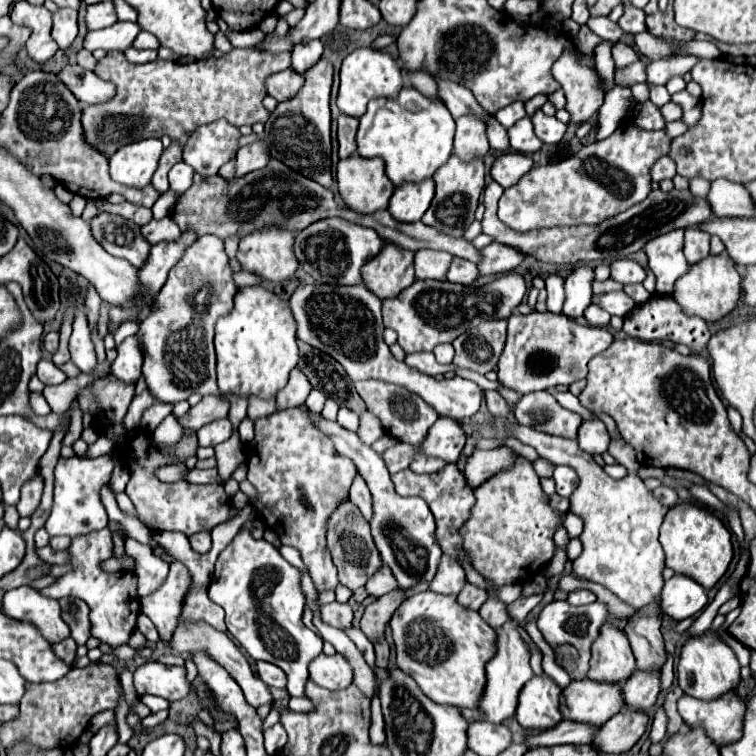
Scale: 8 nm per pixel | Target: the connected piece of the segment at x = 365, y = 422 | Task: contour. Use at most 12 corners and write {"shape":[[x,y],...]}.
{"shape":[[368,410],[360,416],[358,436],[368,446],[386,430]]}

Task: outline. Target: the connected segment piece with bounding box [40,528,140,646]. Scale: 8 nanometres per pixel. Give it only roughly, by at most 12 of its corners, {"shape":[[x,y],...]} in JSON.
{"shape":[[108,528],[72,538],[70,572],[40,590],[90,608],[90,632],[126,644],[140,614],[138,578],[106,572]]}

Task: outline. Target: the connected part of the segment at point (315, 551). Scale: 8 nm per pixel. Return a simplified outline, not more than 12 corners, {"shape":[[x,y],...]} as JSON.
{"shape":[[300,406],[258,418],[252,504],[300,552],[318,594],[340,582],[326,518],[356,466]]}

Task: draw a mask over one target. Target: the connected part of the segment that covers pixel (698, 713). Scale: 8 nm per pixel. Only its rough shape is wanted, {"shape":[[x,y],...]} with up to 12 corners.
{"shape":[[732,690],[714,700],[682,696],[678,712],[716,746],[742,734],[744,700]]}

